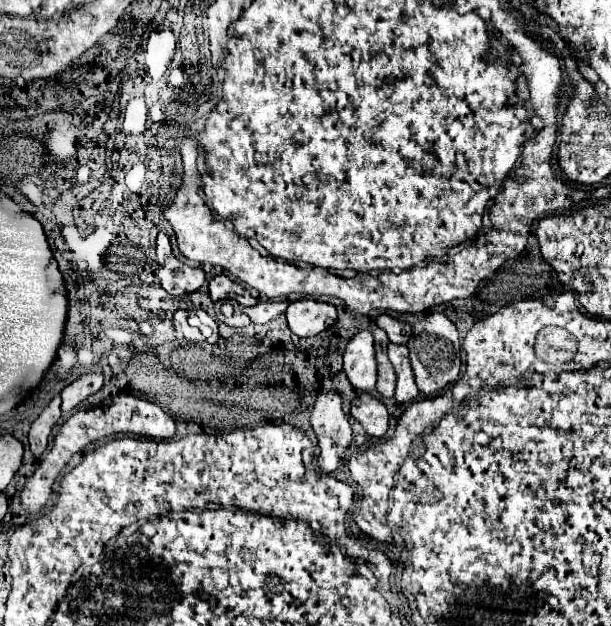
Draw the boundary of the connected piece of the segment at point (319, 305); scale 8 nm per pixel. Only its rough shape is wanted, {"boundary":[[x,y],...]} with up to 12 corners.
{"boundary":[[297,300],[287,322],[297,336],[317,336],[337,320],[333,304]]}

